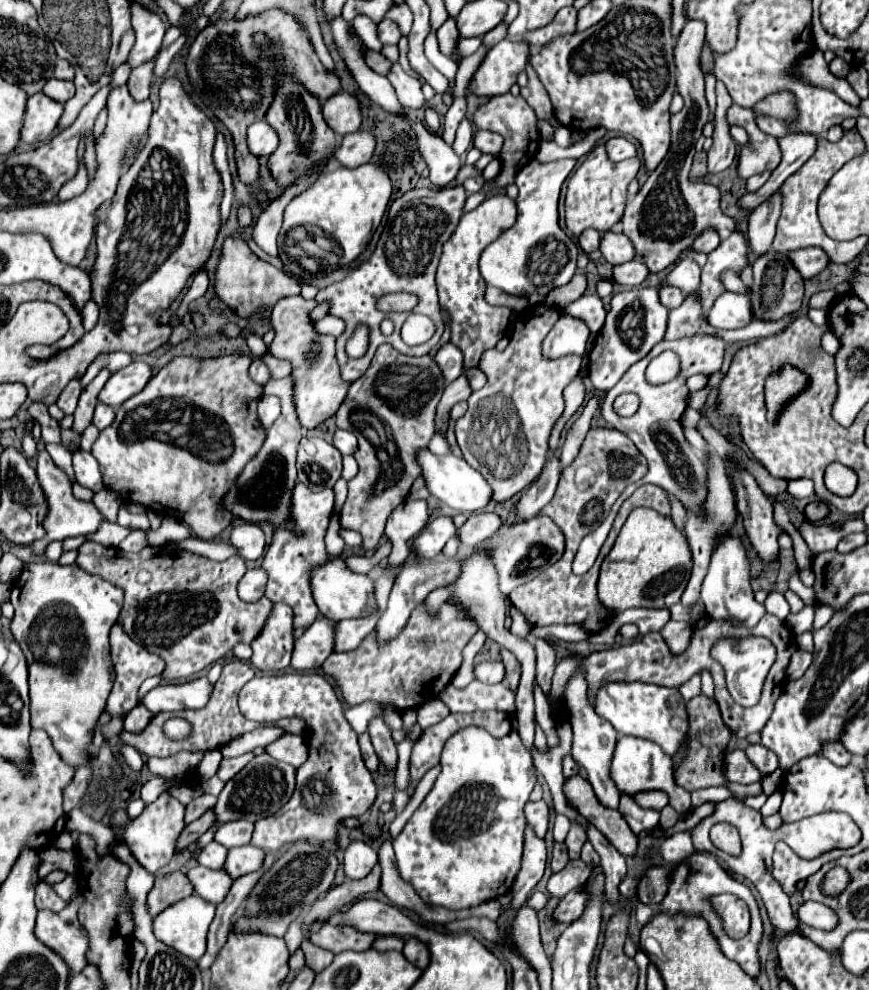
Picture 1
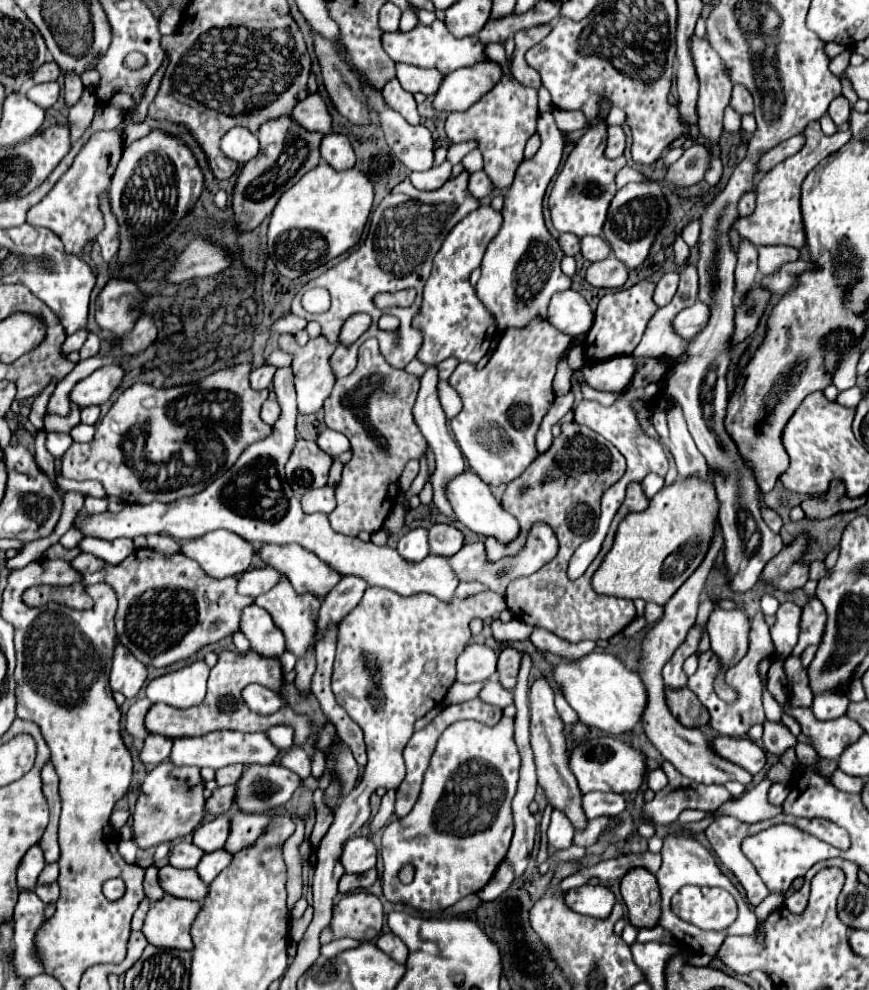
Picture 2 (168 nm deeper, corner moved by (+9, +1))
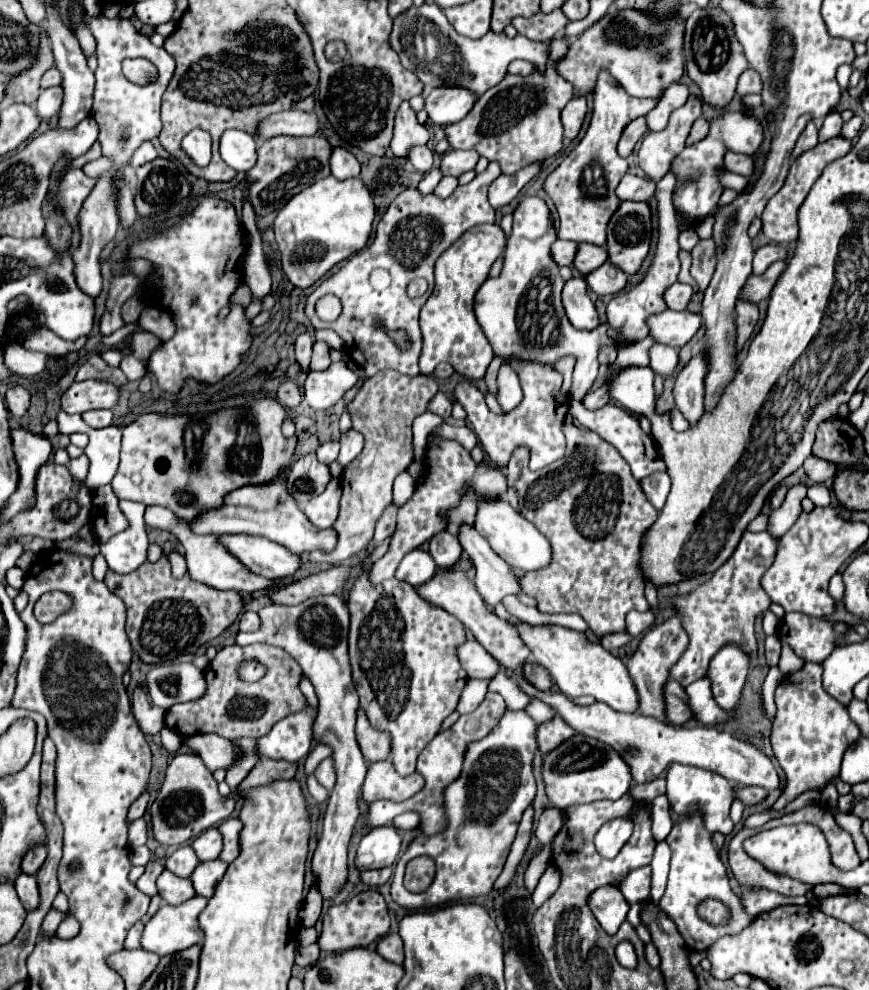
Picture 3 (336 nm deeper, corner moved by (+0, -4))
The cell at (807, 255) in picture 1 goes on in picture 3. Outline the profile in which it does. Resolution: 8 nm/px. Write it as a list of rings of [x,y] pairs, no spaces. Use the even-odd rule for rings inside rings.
[[[767,244],[755,252],[753,274],[763,274],[773,262],[785,260],[785,258],[787,258],[787,250],[781,244]]]

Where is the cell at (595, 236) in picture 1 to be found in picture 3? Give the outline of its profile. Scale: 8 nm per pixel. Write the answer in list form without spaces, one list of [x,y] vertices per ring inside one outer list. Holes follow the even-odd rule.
[[[555,240],[551,246],[551,254],[553,260],[559,266],[569,266],[575,260],[575,252],[577,252],[577,244],[575,242],[567,242],[567,240]]]

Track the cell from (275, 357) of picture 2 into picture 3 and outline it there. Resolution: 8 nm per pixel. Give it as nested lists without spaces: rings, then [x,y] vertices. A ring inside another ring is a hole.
[[[315,342],[313,346],[313,358],[311,358],[311,370],[325,370],[329,360],[329,344],[325,342]]]

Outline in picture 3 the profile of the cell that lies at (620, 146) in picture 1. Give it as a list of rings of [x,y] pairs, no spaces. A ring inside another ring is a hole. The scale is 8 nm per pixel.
[[[635,118],[631,124],[627,124],[627,128],[625,128],[623,134],[621,134],[619,146],[617,146],[619,156],[627,158],[627,156],[633,152],[637,140],[645,134],[645,130],[647,130],[647,126],[645,126],[645,118]]]

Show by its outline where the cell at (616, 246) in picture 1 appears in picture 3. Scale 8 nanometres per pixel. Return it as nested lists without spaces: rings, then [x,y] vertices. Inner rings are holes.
[[[579,244],[573,268],[577,268],[581,274],[589,274],[595,268],[599,268],[603,262],[607,262],[607,248],[595,244]]]

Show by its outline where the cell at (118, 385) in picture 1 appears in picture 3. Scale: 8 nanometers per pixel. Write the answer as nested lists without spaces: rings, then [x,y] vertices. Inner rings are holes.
[[[83,380],[69,386],[61,396],[61,408],[69,414],[83,414],[89,410],[113,408],[119,400],[121,388],[117,384],[107,384],[101,380]]]

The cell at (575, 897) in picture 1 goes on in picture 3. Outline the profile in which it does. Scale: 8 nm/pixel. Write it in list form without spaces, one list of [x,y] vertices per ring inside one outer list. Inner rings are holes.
[[[603,886],[597,888],[591,896],[589,896],[589,908],[595,914],[595,918],[599,920],[601,928],[607,934],[615,934],[617,928],[623,924],[629,904],[625,900],[625,896],[621,894],[621,890],[617,886]]]

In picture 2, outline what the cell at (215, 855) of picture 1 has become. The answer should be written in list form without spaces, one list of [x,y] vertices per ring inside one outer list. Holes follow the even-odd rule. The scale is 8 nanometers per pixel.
[[[178,841],[174,843],[168,861],[176,869],[194,869],[198,865],[198,859],[202,859],[204,851],[194,847],[192,841]]]

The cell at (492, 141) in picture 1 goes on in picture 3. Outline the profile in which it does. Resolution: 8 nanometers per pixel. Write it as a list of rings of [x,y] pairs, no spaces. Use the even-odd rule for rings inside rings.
[[[449,150],[441,160],[443,176],[461,176],[467,170],[473,170],[479,160],[477,152],[471,150]]]

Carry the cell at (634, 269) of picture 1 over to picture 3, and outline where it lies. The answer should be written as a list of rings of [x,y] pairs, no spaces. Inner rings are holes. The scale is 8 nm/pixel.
[[[605,262],[601,268],[587,274],[585,280],[589,288],[599,296],[619,294],[627,286],[627,274],[621,268],[615,268],[615,264],[611,262]]]

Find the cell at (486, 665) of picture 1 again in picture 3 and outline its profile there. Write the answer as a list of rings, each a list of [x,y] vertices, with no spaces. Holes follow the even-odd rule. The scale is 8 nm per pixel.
[[[467,640],[465,644],[459,646],[459,660],[461,666],[465,668],[469,678],[479,678],[479,680],[493,680],[497,672],[501,670],[499,662],[477,642],[477,640]]]

